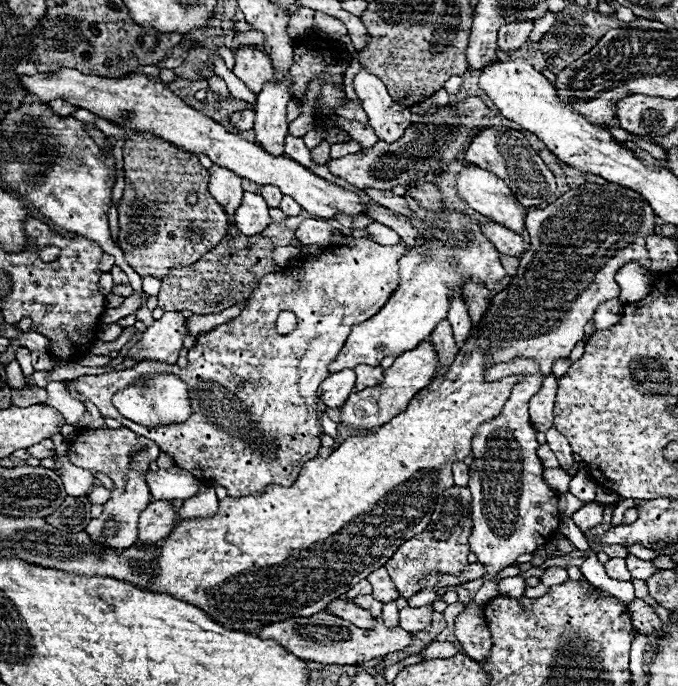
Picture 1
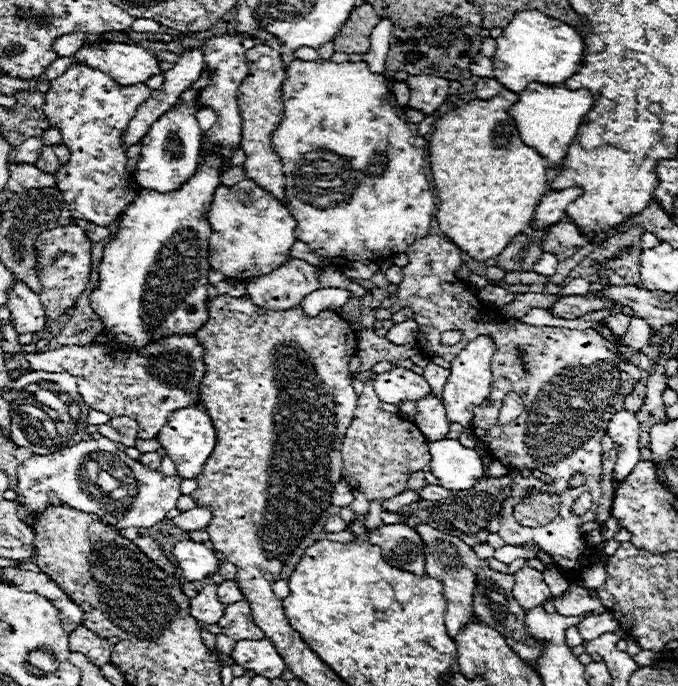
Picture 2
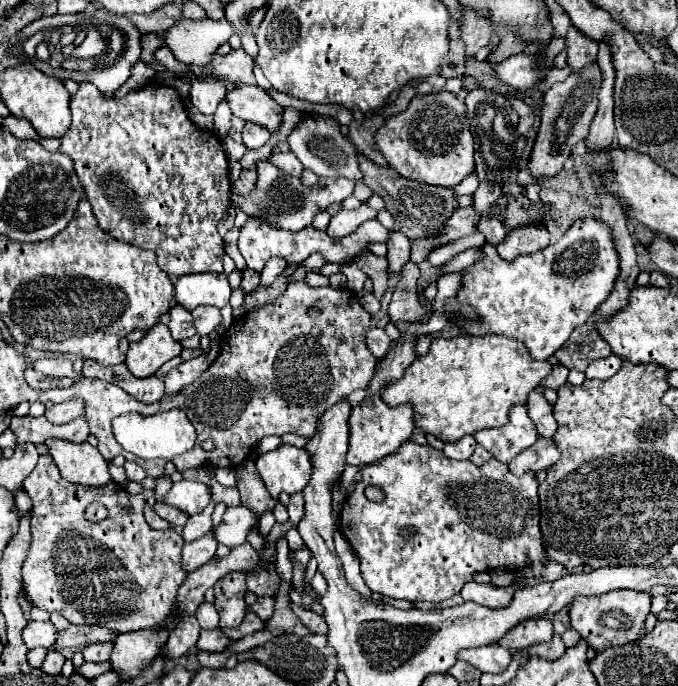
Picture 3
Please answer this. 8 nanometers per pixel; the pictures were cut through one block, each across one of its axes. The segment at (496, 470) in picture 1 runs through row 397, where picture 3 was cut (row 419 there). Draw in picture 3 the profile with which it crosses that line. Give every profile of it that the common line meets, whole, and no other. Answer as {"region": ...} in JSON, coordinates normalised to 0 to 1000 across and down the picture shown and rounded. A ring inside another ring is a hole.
{"region":[[[761,592],[761,601],[752,601],[752,615],[746,621],[711,627],[699,638],[732,671],[749,676],[764,659],[776,656],[794,641],[794,630],[776,592]]]}

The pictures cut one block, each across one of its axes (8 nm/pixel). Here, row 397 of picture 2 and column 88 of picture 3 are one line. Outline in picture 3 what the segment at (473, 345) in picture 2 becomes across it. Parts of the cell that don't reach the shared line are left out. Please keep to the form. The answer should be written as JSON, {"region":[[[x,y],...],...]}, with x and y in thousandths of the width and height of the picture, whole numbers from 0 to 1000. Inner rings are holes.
{"region":[[[68,641],[74,662],[94,700],[106,706],[121,706],[130,711],[145,711],[162,703],[159,673],[150,668],[145,653],[130,644],[109,647],[100,641]]]}

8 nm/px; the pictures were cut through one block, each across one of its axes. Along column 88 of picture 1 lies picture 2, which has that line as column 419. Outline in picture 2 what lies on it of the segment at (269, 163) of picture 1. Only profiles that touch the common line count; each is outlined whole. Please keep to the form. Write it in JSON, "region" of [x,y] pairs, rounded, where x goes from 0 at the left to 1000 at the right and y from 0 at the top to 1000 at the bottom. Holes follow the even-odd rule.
{"region":[[[619,108],[619,111],[605,111],[599,117],[599,122],[605,128],[605,149],[602,149],[602,155],[608,160],[625,163],[625,169],[640,166],[661,143],[664,120],[658,114]]]}

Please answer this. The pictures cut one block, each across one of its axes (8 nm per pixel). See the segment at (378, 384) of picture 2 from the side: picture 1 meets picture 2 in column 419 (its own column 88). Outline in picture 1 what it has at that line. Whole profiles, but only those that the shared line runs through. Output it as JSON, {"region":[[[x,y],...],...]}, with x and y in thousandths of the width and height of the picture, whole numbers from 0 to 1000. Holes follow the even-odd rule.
{"region":[[[525,350],[522,362],[510,359],[487,359],[466,376],[442,379],[428,391],[416,391],[398,402],[389,402],[383,417],[366,434],[363,449],[354,461],[319,475],[310,484],[292,487],[286,507],[277,513],[277,534],[265,539],[257,534],[239,531],[201,531],[189,539],[165,539],[156,545],[124,548],[109,554],[109,563],[127,583],[142,589],[150,606],[162,606],[174,612],[180,621],[204,630],[204,636],[215,636],[227,641],[239,659],[257,665],[263,682],[274,682],[286,688],[295,700],[322,703],[336,714],[336,723],[354,726],[363,720],[383,720],[395,706],[428,708],[434,706],[442,679],[463,668],[472,653],[472,638],[478,633],[472,606],[484,598],[481,589],[466,577],[469,563],[481,548],[487,548],[484,534],[499,519],[516,478],[552,461],[563,443],[575,434],[581,414],[587,414],[587,379],[599,367],[596,356],[581,359],[560,359],[552,350]],[[431,452],[440,464],[437,478],[428,487],[407,484],[407,464],[413,455]],[[233,545],[257,545],[271,554],[280,569],[280,592],[283,603],[268,618],[248,618],[248,621],[209,621],[189,609],[183,609],[168,592],[165,577],[180,566],[189,566],[201,554],[224,551]]]}

